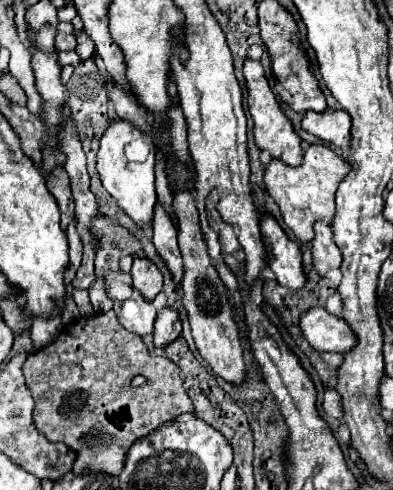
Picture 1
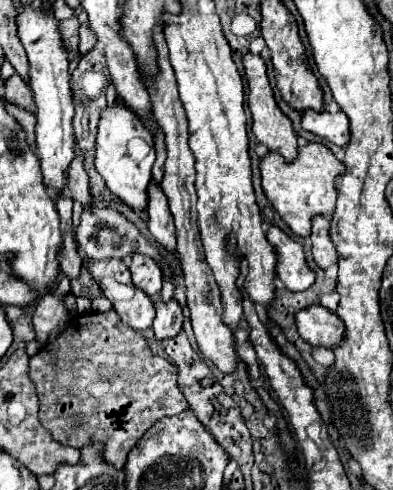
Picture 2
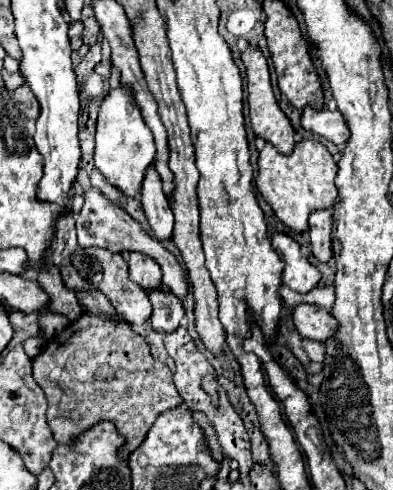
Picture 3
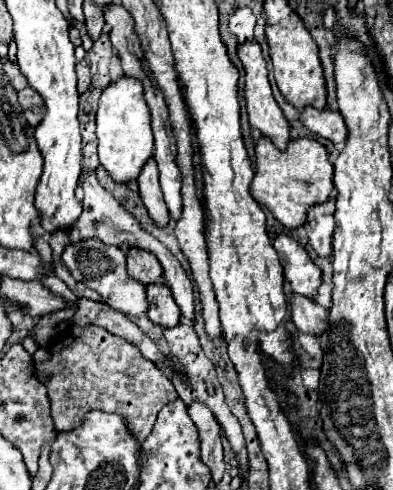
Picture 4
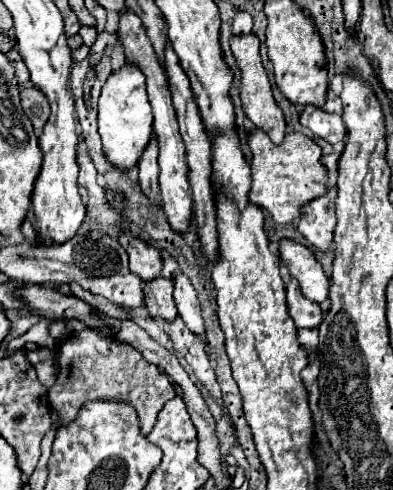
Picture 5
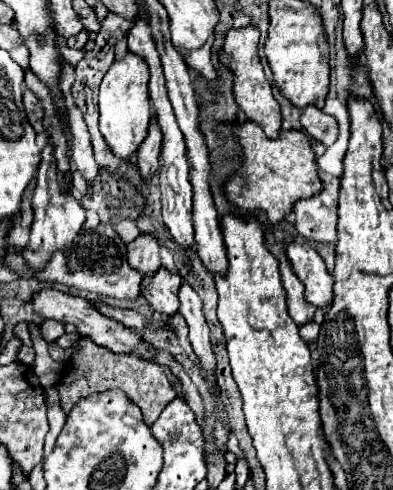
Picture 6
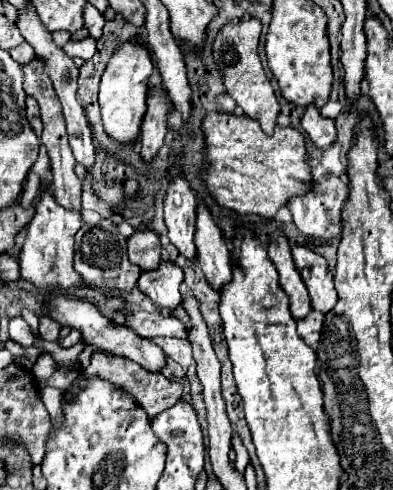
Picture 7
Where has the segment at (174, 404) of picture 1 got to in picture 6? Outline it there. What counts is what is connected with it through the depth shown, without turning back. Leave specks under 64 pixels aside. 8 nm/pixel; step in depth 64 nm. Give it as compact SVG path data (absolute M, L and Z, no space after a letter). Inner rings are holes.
M80 336L72 348L74 348L74 354L66 364L64 376L56 384L56 390L60 394L60 406L66 414L70 414L70 410L74 408L74 404L78 404L78 400L90 396L94 392L106 392L112 388L120 388L142 410L144 424L152 426L156 422L156 418L160 416L162 408L178 396L174 386L170 384L168 376L164 374L162 366L152 364L136 354L112 352L104 346L94 344L88 336Z

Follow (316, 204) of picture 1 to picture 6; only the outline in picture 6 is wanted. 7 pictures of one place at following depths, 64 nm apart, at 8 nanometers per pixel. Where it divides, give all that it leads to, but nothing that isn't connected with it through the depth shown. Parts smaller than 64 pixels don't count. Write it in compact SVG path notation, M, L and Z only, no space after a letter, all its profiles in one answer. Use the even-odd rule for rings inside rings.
M246 122L240 124L234 134L240 140L244 162L232 176L226 178L226 198L242 212L264 210L272 224L280 224L292 214L292 208L298 200L310 198L322 190L316 154L304 132L282 130L278 140L270 140L256 122Z

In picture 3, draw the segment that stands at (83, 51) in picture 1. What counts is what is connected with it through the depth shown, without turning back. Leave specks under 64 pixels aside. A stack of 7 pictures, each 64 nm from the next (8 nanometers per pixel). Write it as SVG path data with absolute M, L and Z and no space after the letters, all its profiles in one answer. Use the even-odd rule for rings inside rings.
M88 4L82 8L82 24L84 24L84 34L82 34L84 44L94 46L98 42L100 30L96 28L96 20L92 18L92 8L88 8Z

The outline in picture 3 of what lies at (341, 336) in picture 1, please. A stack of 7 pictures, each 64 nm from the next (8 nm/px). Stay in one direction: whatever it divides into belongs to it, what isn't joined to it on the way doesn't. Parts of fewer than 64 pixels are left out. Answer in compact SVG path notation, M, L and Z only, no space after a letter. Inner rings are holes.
M298 304L292 312L292 318L300 336L316 342L326 342L338 330L338 320L316 304Z

